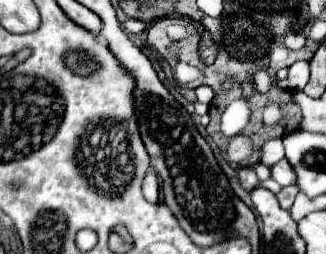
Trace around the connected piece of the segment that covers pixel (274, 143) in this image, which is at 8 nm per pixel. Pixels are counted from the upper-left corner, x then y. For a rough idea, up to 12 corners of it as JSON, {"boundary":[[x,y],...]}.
{"boundary":[[281,138],[262,146],[262,164],[274,166],[285,157]]}

